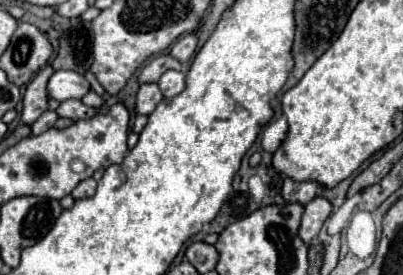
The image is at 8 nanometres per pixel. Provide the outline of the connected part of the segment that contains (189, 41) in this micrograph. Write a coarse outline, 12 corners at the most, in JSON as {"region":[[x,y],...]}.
{"region":[[192,33],[172,45],[170,55],[180,63],[190,61],[198,43]]}

